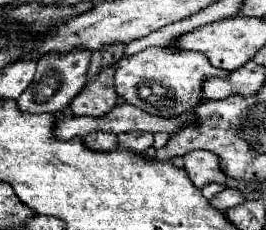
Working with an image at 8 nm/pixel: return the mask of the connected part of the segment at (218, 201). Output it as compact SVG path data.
M226 187L222 193L216 193L208 203L210 203L214 209L218 209L218 211L224 213L226 209L240 205L242 201L244 201L244 195L242 195L238 189L230 189L230 187Z

